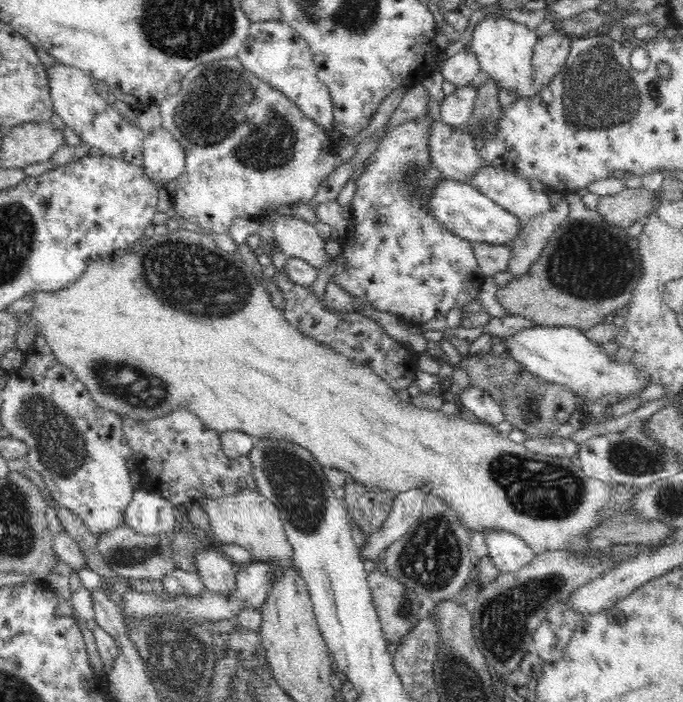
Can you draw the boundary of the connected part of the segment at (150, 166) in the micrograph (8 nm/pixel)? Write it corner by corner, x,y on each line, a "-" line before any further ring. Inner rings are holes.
162,127
143,140
142,169
158,188
166,188
166,183
174,182
184,172
185,158
180,142

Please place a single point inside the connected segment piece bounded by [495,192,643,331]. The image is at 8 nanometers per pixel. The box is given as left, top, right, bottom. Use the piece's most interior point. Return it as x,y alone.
586,274

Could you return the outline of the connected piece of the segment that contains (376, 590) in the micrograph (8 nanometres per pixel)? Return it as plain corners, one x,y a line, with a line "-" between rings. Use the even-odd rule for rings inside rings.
374,570
368,573
367,577
371,593
373,594
373,604
381,622
384,638
386,642
400,644
403,636
406,636
419,621
418,613
421,603
418,600
418,596
411,589
408,589
386,573
383,574
380,571

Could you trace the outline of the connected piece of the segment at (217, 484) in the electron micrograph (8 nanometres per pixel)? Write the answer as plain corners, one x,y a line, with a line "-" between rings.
176,409
163,417
136,421
122,418
124,434
139,468
141,486
174,504
199,504
202,499
217,500
250,489
257,491
254,466
248,455
229,458
222,451
219,432
204,425
204,421
188,409

